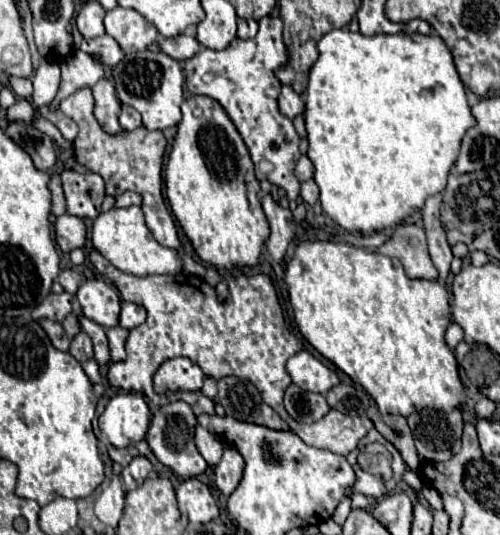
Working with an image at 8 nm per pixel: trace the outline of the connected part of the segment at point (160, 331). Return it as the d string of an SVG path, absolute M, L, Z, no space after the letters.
M96 250L90 252L90 260L100 274L104 268L108 280L120 290L122 300L144 306L148 312L146 322L130 330L126 342L126 360L110 364L108 380L116 388L128 392L136 390L136 394L142 394L152 412L164 406L166 402L184 400L186 404L192 406L194 416L214 414L212 400L202 396L202 392L176 392L176 394L160 396L152 388L152 374L164 360L174 356L188 356L204 370L206 376L214 376L216 380L230 376L230 372L234 376L248 378L258 388L264 402L272 406L288 422L290 430L310 446L326 448L346 456L358 446L360 438L364 438L366 432L374 428L370 418L352 418L352 416L344 416L338 410L330 410L316 424L300 424L286 414L282 396L292 382L292 378L286 372L286 360L296 352L300 352L302 344L286 328L274 284L270 282L268 276L254 274L250 278L248 276L232 278L228 282L230 302L220 304L216 292L198 276L190 276L190 274L142 276L142 278L132 276L120 272Z

